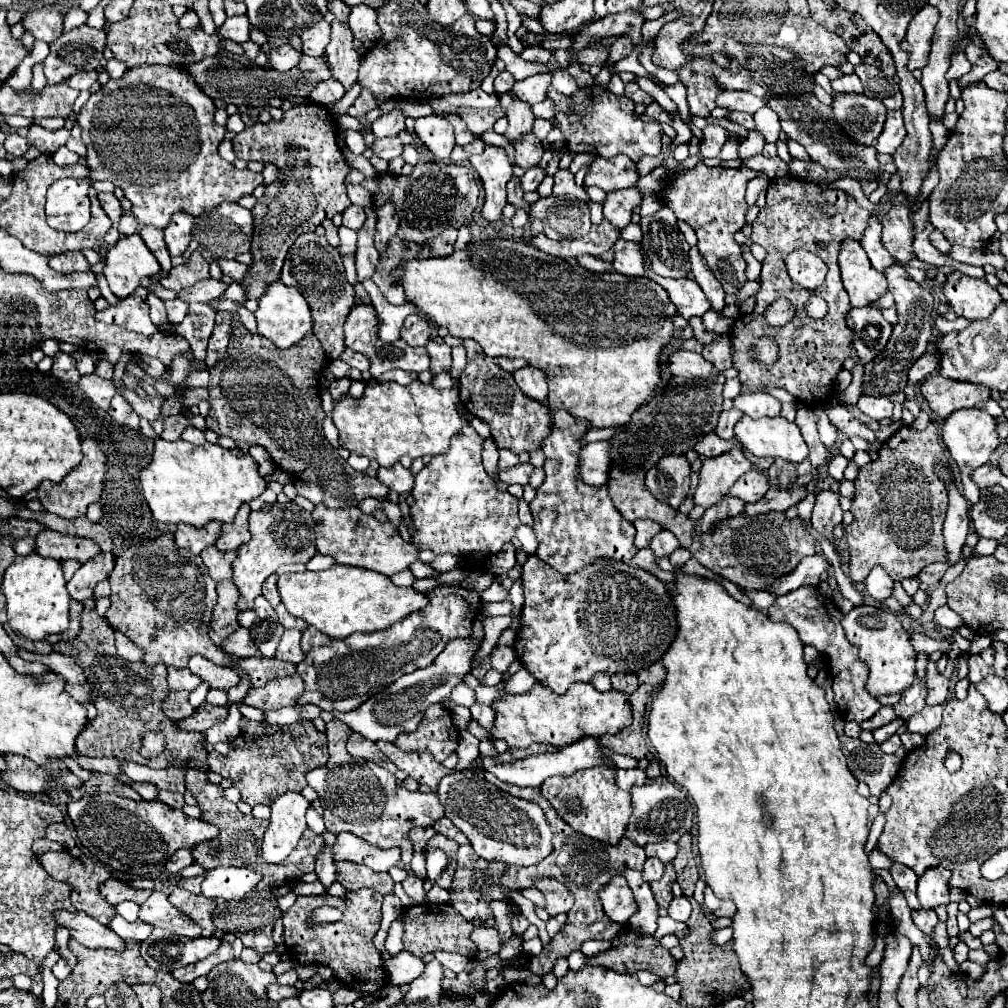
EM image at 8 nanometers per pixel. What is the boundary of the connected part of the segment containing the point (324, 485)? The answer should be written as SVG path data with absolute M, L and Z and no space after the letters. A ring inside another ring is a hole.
M309 332L305 340L299 340L297 344L293 344L293 348L287 348L287 350L279 350L275 344L271 344L271 340L269 340L269 348L249 348L247 344L231 342L231 348L227 348L227 354L223 360L229 360L229 364L215 364L209 370L211 374L211 382L209 382L211 412L207 416L207 426L213 432L217 432L219 436L233 438L239 450L245 454L249 452L253 444L263 446L281 470L291 472L299 480L319 484L325 494L323 504L329 508L359 506L363 498L387 496L385 484L381 484L377 478L367 476L365 472L355 472L347 464L347 460L339 456L337 448L333 448L323 436L325 412L319 400L319 376L325 370L329 358L325 356L325 350L321 348L321 342L317 340L313 332Z

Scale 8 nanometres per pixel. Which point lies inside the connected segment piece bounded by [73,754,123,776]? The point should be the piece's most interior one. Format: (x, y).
(108, 765)

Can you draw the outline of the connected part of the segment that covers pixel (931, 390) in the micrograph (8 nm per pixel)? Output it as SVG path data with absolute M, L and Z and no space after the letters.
M931 374L921 384L921 396L929 402L933 414L939 420L945 420L955 410L973 408L975 404L989 400L989 394L989 388L961 384L959 380L949 380L941 374Z

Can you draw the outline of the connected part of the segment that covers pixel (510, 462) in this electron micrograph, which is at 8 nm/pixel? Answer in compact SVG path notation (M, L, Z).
M501 450L499 452L501 458L499 458L499 464L497 464L497 474L503 470L503 468L513 468L515 464L519 464L519 458L515 454L511 454L509 450Z

